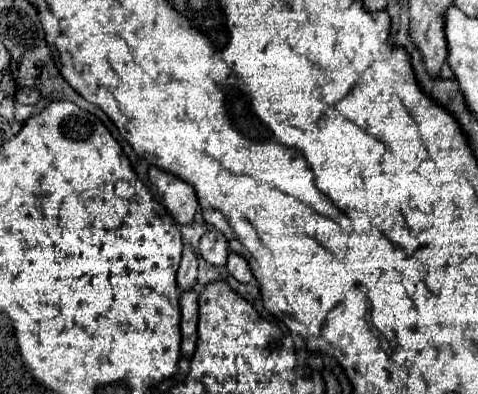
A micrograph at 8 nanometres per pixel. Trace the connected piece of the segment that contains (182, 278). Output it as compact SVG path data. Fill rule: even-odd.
M183 249L183 259L181 259L181 265L179 265L179 273L177 273L177 285L183 291L187 289L193 289L195 285L195 279L197 279L197 259L195 259L195 253L193 249Z

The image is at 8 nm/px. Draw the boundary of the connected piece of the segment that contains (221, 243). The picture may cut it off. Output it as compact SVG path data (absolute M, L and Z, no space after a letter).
M209 229L199 241L199 253L207 263L215 267L225 265L227 255L229 255L229 245L227 245L225 235L221 235L217 229Z

